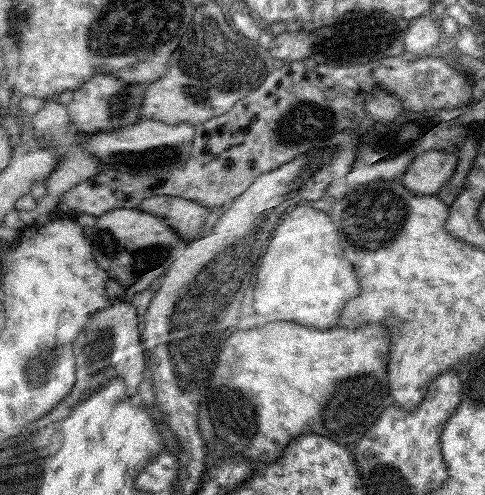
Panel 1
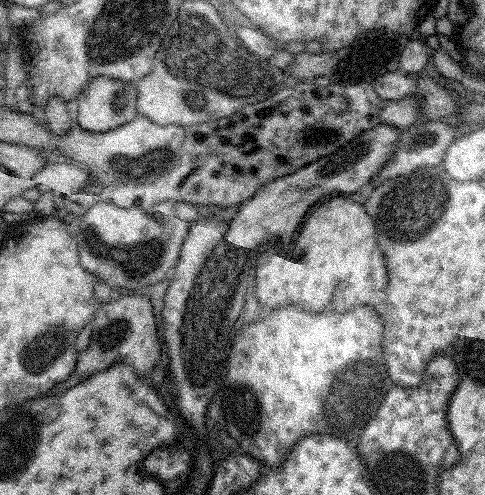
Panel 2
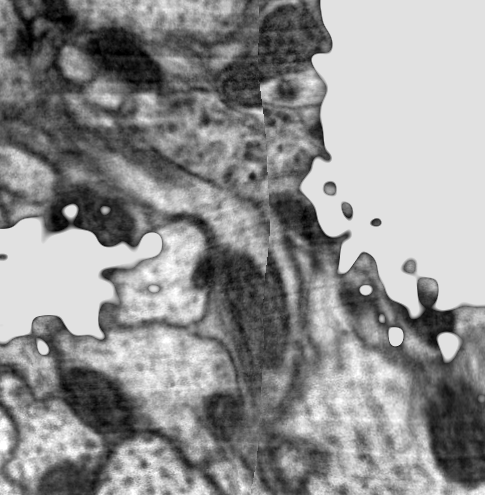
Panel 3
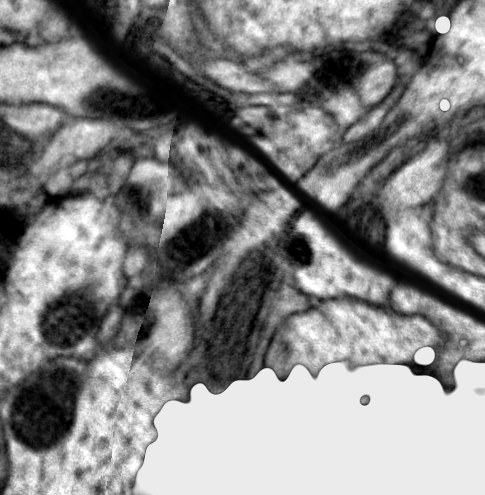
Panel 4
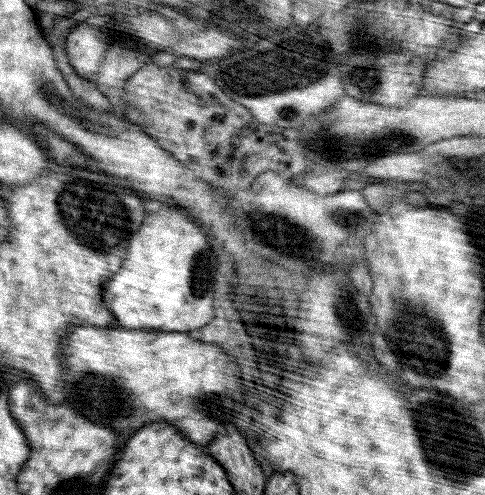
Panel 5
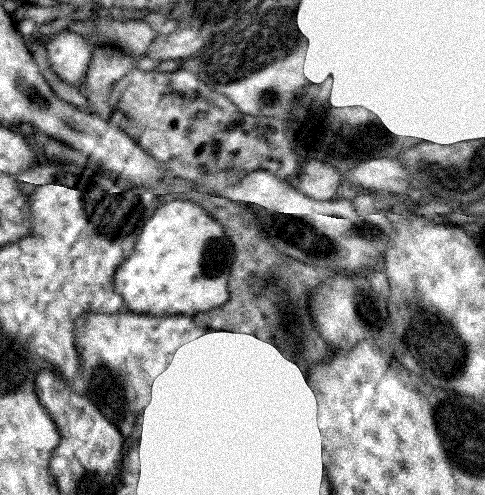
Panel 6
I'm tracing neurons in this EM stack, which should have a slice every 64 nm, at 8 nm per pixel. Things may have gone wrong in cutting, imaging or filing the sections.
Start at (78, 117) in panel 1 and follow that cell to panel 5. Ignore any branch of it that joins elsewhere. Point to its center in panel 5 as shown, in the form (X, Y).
(390, 79)

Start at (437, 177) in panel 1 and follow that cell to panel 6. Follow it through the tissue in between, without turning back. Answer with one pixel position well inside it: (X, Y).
(0, 152)

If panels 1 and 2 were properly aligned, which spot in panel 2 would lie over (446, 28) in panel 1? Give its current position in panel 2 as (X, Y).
(436, 44)

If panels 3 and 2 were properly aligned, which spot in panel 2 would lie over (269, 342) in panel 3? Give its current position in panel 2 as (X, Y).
(198, 357)

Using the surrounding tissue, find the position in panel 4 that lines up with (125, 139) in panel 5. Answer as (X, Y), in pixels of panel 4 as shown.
(333, 168)

